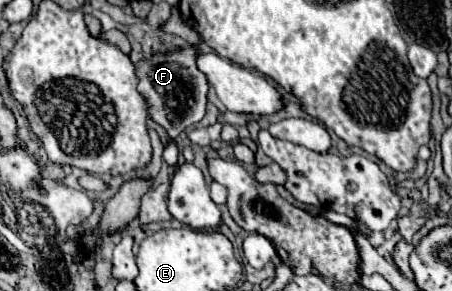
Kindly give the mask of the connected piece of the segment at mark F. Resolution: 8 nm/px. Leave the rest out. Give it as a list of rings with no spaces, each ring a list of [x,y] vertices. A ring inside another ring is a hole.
[[[187,45],[173,53],[155,53],[149,59],[141,59],[135,63],[135,75],[139,79],[137,87],[147,103],[149,117],[159,127],[163,127],[169,137],[169,143],[165,145],[163,151],[163,159],[169,165],[177,165],[179,153],[175,153],[175,139],[179,137],[179,133],[199,123],[207,111],[209,83],[207,83],[207,75],[203,75],[197,67],[197,55],[199,55],[199,47]]]

